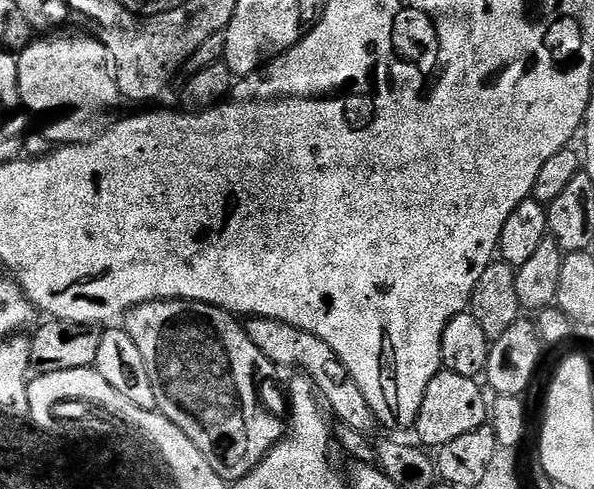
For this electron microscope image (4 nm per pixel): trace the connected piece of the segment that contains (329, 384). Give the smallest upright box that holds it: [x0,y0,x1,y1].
[246,317,377,436]

